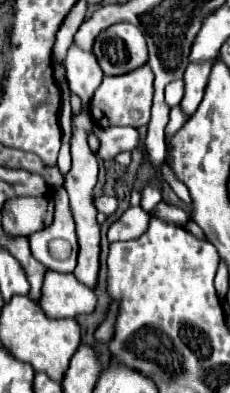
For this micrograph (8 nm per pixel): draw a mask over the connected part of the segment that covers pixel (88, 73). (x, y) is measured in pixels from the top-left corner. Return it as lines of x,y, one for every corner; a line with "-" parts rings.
72,45
68,49
64,65
68,71
66,79
68,79
70,89
82,99
82,103
90,103
94,91
100,87
102,77
104,77
102,69
96,61
96,55
92,55
92,51
86,53
80,47

